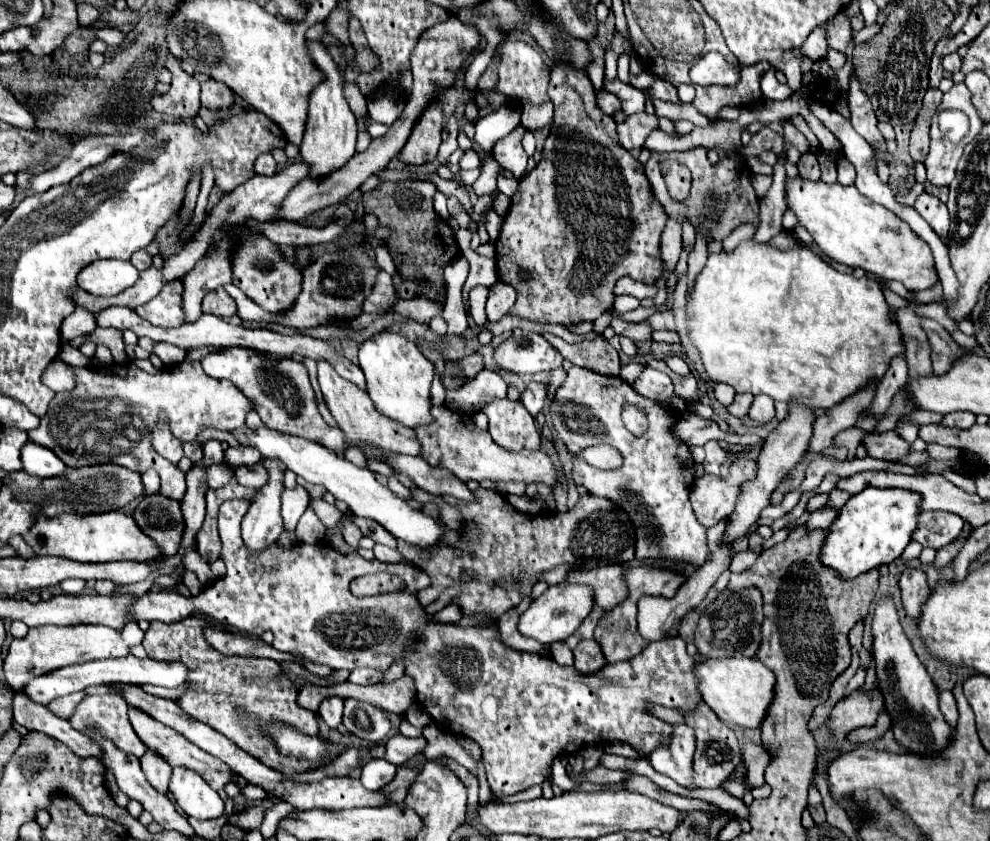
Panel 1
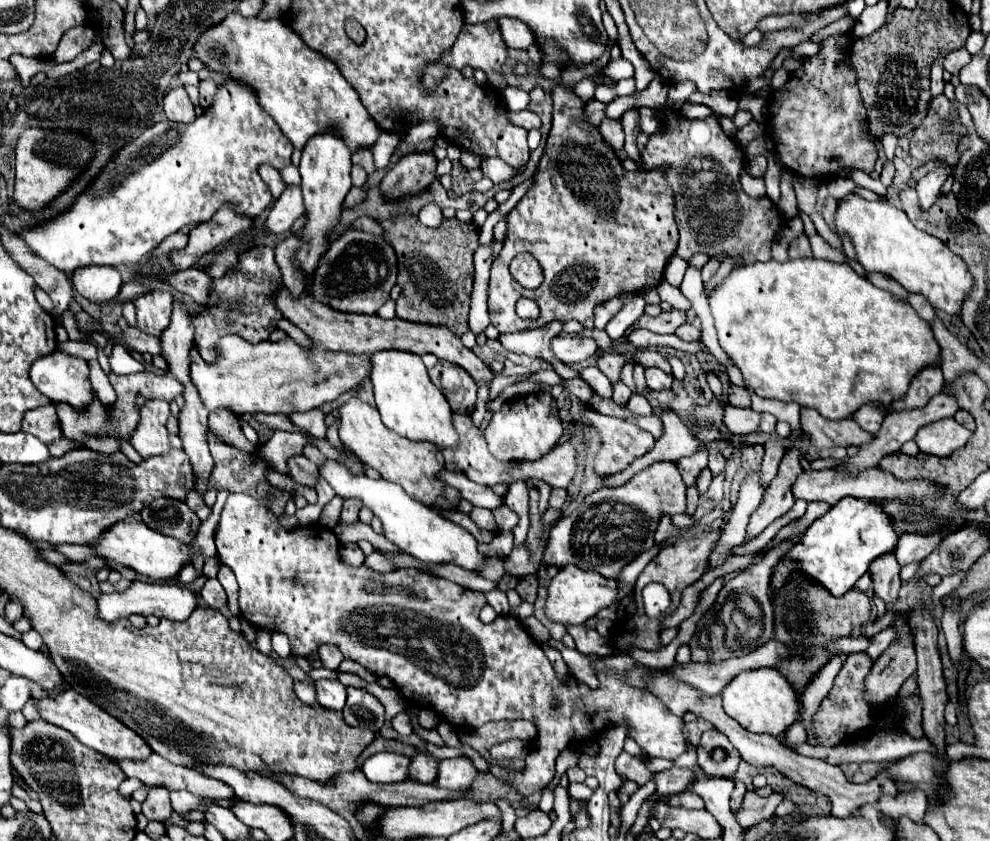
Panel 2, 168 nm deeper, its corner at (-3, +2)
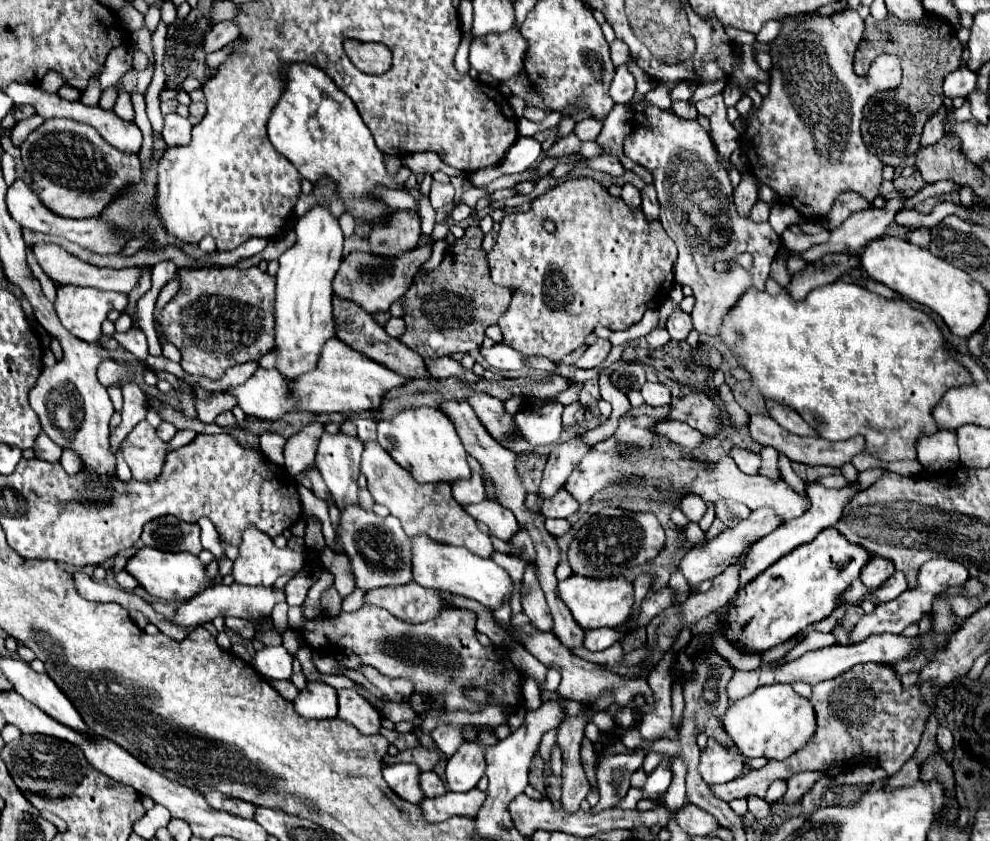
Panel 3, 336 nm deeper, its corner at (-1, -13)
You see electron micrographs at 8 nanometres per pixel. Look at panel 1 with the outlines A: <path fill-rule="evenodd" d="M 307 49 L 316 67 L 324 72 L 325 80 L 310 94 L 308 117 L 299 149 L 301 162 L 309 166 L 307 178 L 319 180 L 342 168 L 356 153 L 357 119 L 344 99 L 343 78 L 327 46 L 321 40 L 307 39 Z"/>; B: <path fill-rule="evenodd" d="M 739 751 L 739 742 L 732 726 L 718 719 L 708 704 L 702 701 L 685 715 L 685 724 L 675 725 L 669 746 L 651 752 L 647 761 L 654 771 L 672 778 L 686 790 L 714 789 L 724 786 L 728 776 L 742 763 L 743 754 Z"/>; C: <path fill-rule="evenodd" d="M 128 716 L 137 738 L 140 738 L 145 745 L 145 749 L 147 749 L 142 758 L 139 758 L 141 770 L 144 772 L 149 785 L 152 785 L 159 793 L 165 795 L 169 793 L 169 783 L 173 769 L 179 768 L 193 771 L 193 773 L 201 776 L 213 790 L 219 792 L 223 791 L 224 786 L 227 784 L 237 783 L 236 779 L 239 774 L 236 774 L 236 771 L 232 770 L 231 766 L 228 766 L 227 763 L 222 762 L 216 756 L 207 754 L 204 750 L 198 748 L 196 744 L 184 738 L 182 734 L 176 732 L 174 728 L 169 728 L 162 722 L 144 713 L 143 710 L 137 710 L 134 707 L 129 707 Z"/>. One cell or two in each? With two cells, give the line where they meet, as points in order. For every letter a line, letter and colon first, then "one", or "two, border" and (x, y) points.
A: one
B: two, border (685, 722), (693, 729), (696, 738), (692, 759), (692, 779), (699, 787)
C: two, border (147, 751), (154, 752), (172, 769)

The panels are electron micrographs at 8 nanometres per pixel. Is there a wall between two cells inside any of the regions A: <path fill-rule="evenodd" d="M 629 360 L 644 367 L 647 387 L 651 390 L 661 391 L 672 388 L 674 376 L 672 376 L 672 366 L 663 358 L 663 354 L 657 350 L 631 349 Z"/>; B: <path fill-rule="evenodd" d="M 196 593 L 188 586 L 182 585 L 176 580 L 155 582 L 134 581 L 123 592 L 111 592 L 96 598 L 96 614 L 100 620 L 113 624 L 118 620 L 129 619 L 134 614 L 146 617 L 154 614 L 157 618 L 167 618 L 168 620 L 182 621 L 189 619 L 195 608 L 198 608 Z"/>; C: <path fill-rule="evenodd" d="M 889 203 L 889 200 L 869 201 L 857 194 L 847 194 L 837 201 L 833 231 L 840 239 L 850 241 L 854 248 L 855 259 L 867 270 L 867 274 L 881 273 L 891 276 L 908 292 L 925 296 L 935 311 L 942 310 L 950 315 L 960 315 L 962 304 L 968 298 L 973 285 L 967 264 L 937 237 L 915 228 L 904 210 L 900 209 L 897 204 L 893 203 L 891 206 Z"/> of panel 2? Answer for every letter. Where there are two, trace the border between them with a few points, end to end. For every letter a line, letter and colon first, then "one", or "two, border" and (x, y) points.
A: two, border (645, 368), (658, 367), (671, 374)
B: one
C: one

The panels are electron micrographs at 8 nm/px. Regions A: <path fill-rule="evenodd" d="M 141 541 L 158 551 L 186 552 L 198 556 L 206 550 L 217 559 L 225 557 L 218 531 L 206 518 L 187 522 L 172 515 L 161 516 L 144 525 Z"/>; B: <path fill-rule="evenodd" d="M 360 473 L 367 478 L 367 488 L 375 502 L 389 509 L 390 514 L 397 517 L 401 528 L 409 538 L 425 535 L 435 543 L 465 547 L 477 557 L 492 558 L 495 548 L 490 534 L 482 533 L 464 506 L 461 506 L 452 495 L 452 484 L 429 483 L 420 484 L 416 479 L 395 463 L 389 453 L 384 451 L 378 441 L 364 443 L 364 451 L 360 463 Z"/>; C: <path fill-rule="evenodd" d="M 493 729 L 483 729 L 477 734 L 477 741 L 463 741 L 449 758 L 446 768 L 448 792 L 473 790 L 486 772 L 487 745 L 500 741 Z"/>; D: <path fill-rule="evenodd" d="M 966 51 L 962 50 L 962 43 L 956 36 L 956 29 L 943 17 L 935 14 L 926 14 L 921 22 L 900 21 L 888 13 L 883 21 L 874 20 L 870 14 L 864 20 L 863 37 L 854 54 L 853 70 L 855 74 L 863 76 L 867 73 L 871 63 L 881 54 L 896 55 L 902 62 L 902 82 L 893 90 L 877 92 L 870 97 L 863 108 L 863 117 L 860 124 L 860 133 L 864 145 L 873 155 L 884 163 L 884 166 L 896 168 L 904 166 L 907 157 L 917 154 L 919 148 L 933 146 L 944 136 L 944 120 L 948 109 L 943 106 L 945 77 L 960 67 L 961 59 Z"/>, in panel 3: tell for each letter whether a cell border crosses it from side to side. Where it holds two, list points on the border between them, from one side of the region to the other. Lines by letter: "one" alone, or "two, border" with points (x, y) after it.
A: two, border (197, 522), (199, 539), (203, 549)
B: one
C: one
D: two, border (942, 105), (924, 123), (919, 139), (920, 147)

